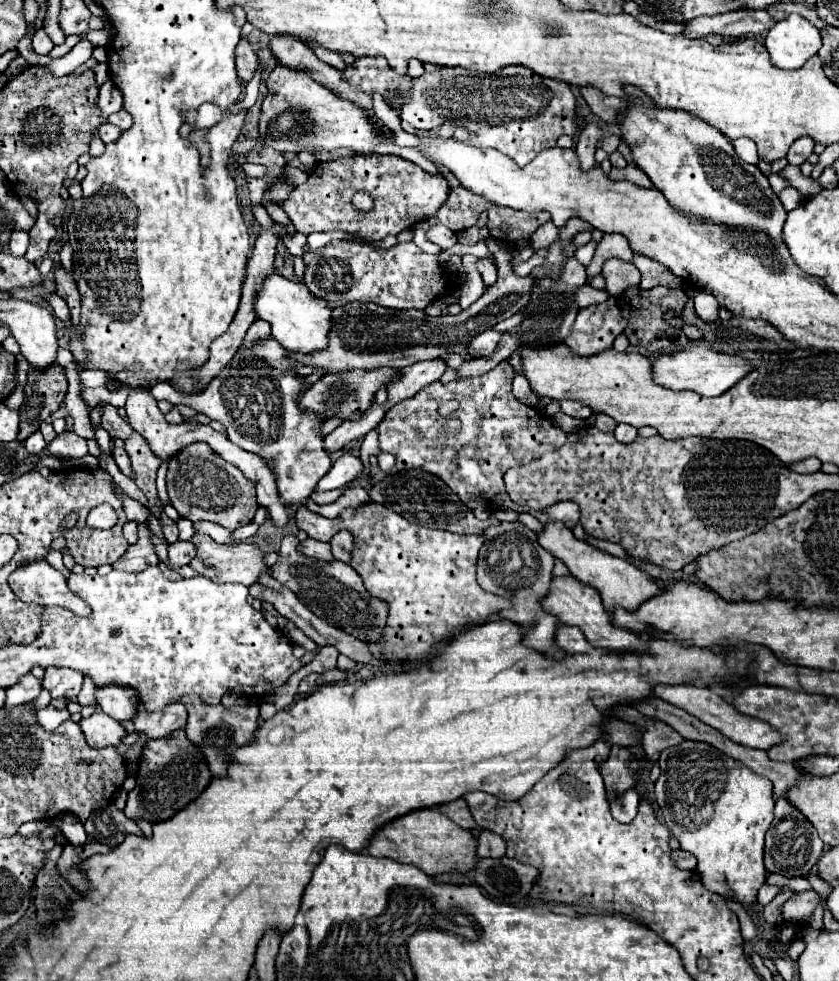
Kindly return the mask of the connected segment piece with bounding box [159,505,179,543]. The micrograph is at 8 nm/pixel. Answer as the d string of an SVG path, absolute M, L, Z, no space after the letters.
M159 505L159 523L161 523L161 529L163 529L165 539L167 539L169 543L175 543L175 541L177 541L177 535L179 535L177 525L175 525L175 521L171 521L169 517L165 517L165 515L163 515L161 505Z

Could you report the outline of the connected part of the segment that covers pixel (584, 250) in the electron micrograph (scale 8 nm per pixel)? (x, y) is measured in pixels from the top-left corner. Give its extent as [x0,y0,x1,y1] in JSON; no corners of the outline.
[575,243,595,265]

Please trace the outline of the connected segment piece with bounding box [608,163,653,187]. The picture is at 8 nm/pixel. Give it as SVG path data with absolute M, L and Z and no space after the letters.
M631 163L631 165L627 165L625 169L617 169L617 167L613 167L608 174L609 177L613 177L613 179L629 179L631 183L637 183L637 185L641 185L641 187L651 187L653 183L651 183L651 179L635 165L635 163Z

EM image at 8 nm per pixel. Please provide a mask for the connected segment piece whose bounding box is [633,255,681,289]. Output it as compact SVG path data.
M635 255L633 263L641 271L641 289L653 289L657 285L681 287L681 279L673 277L673 273L669 273L669 269L665 269L665 265L661 265L659 261Z

